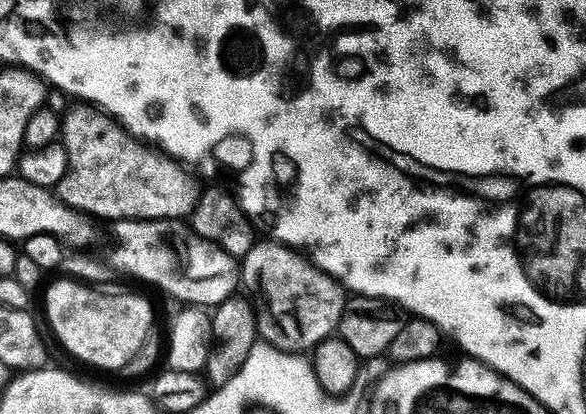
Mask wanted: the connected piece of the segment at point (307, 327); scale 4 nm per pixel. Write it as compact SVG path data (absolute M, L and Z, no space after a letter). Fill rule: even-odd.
M269 241L270 243L255 242L252 249L240 259L240 283L243 288L251 287L258 295L266 295L266 303L258 303L257 334L267 343L278 347L281 351L295 353L309 352L320 341L330 338L338 330L338 322L346 308L347 292L338 280L324 273L303 252L286 246L285 243ZM270 311L278 318L278 323L270 323Z

